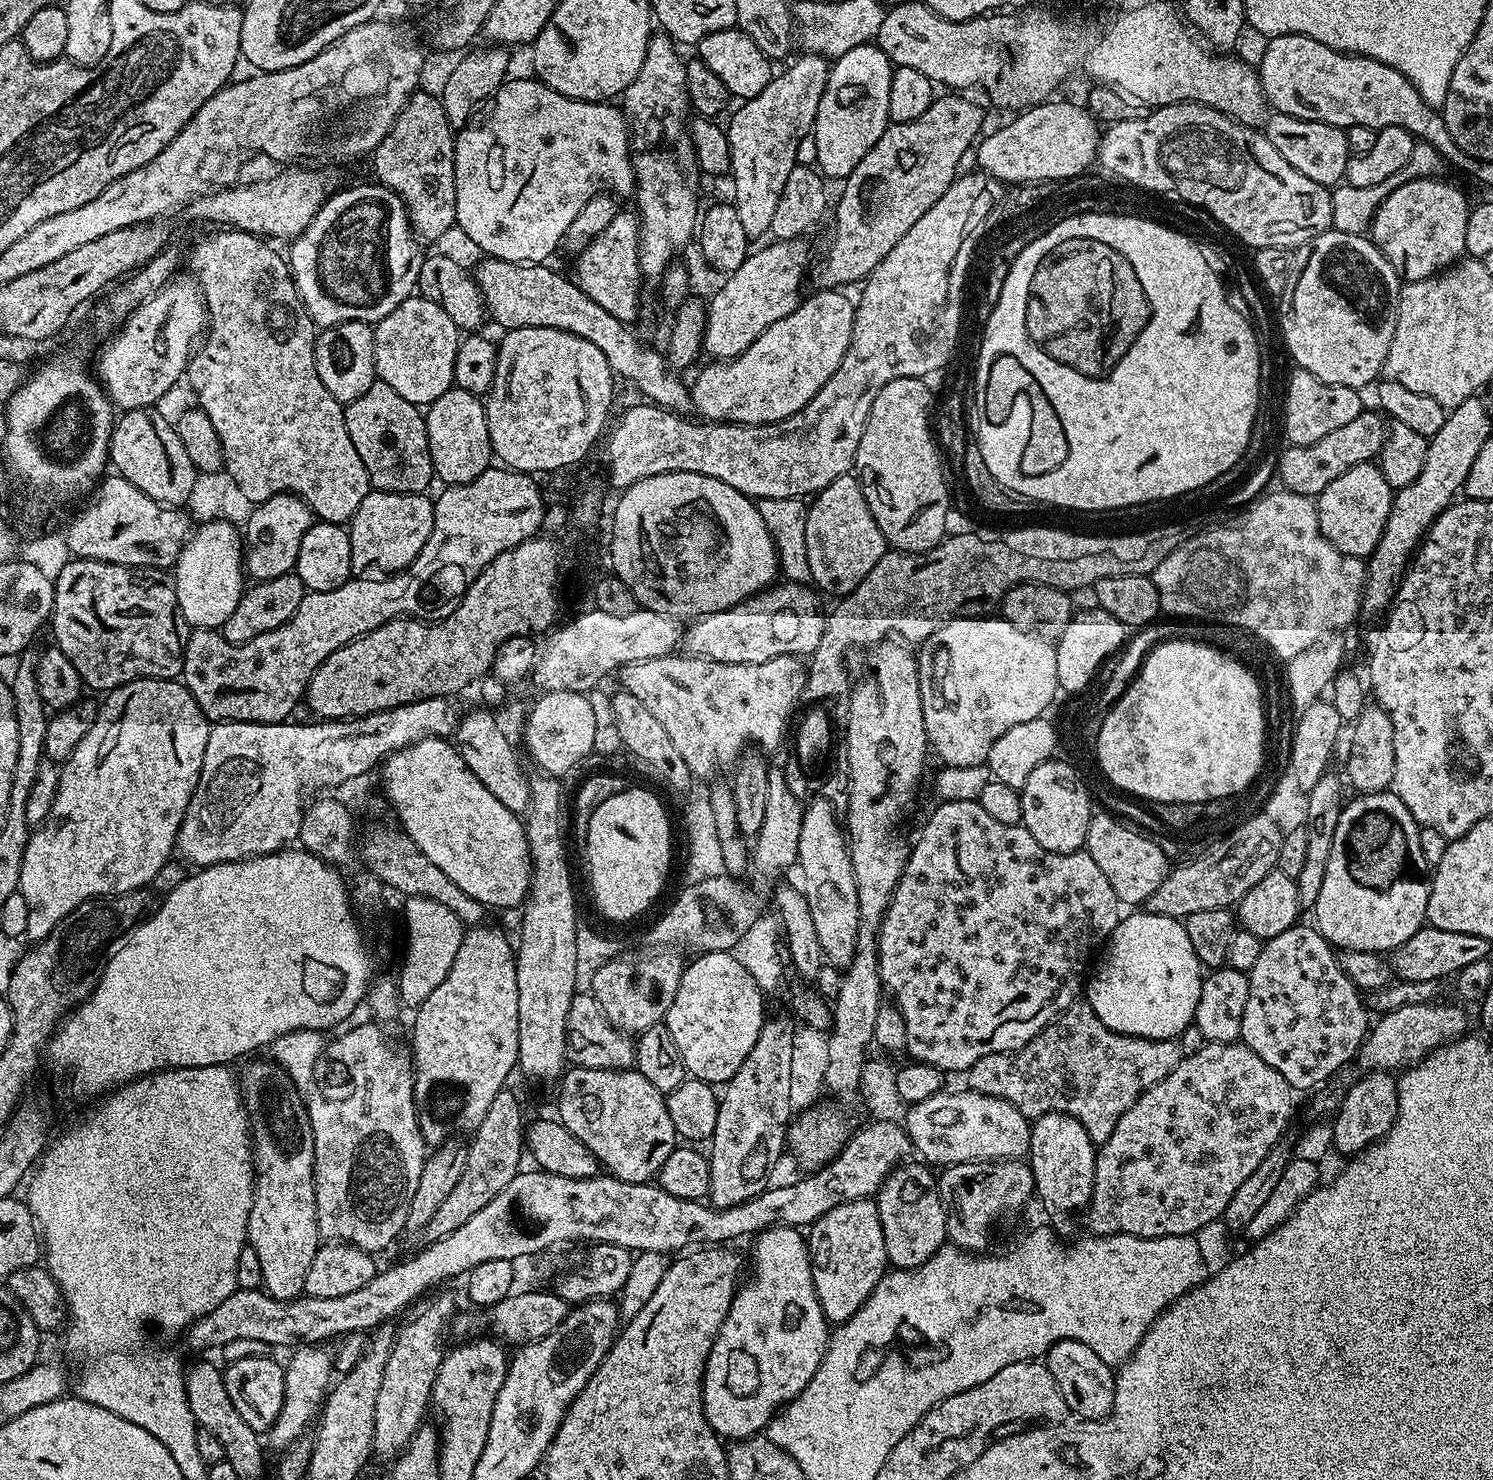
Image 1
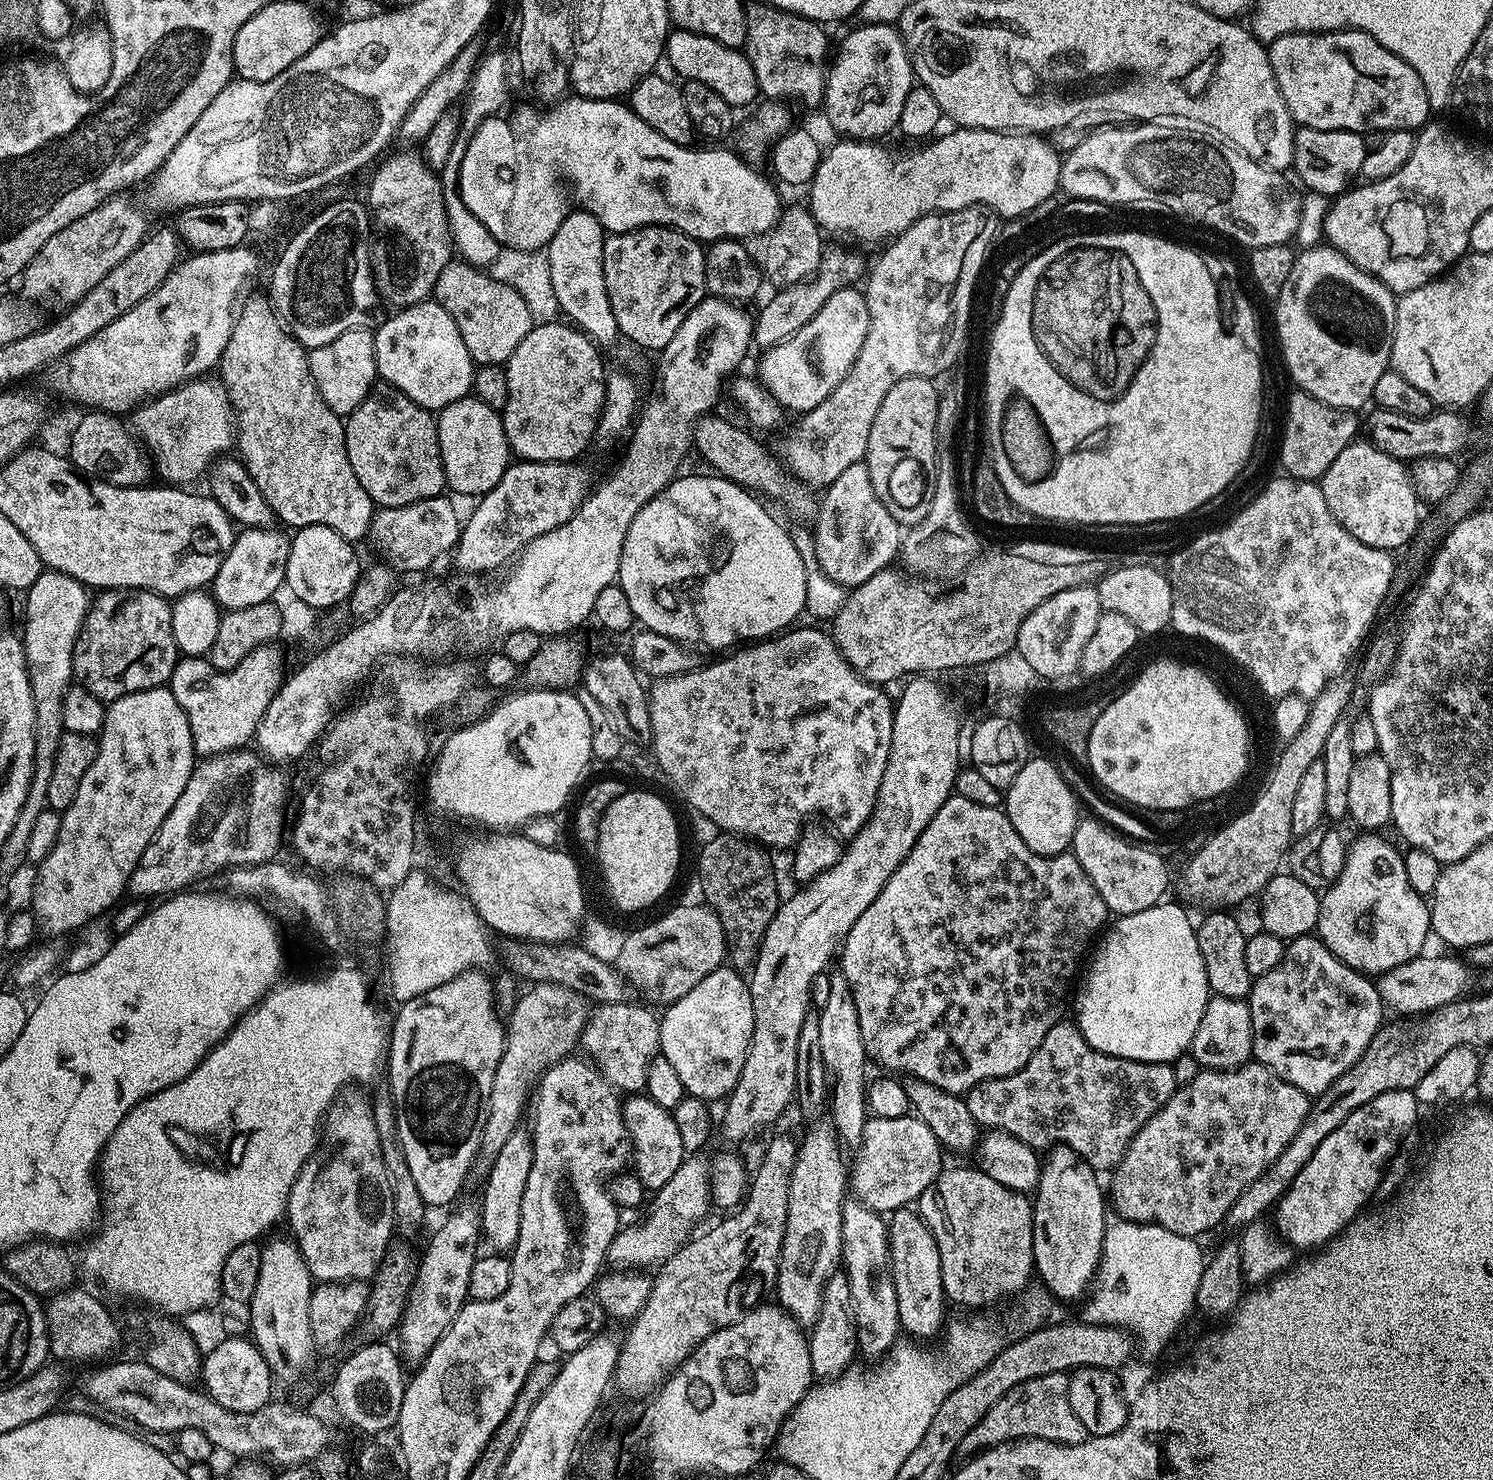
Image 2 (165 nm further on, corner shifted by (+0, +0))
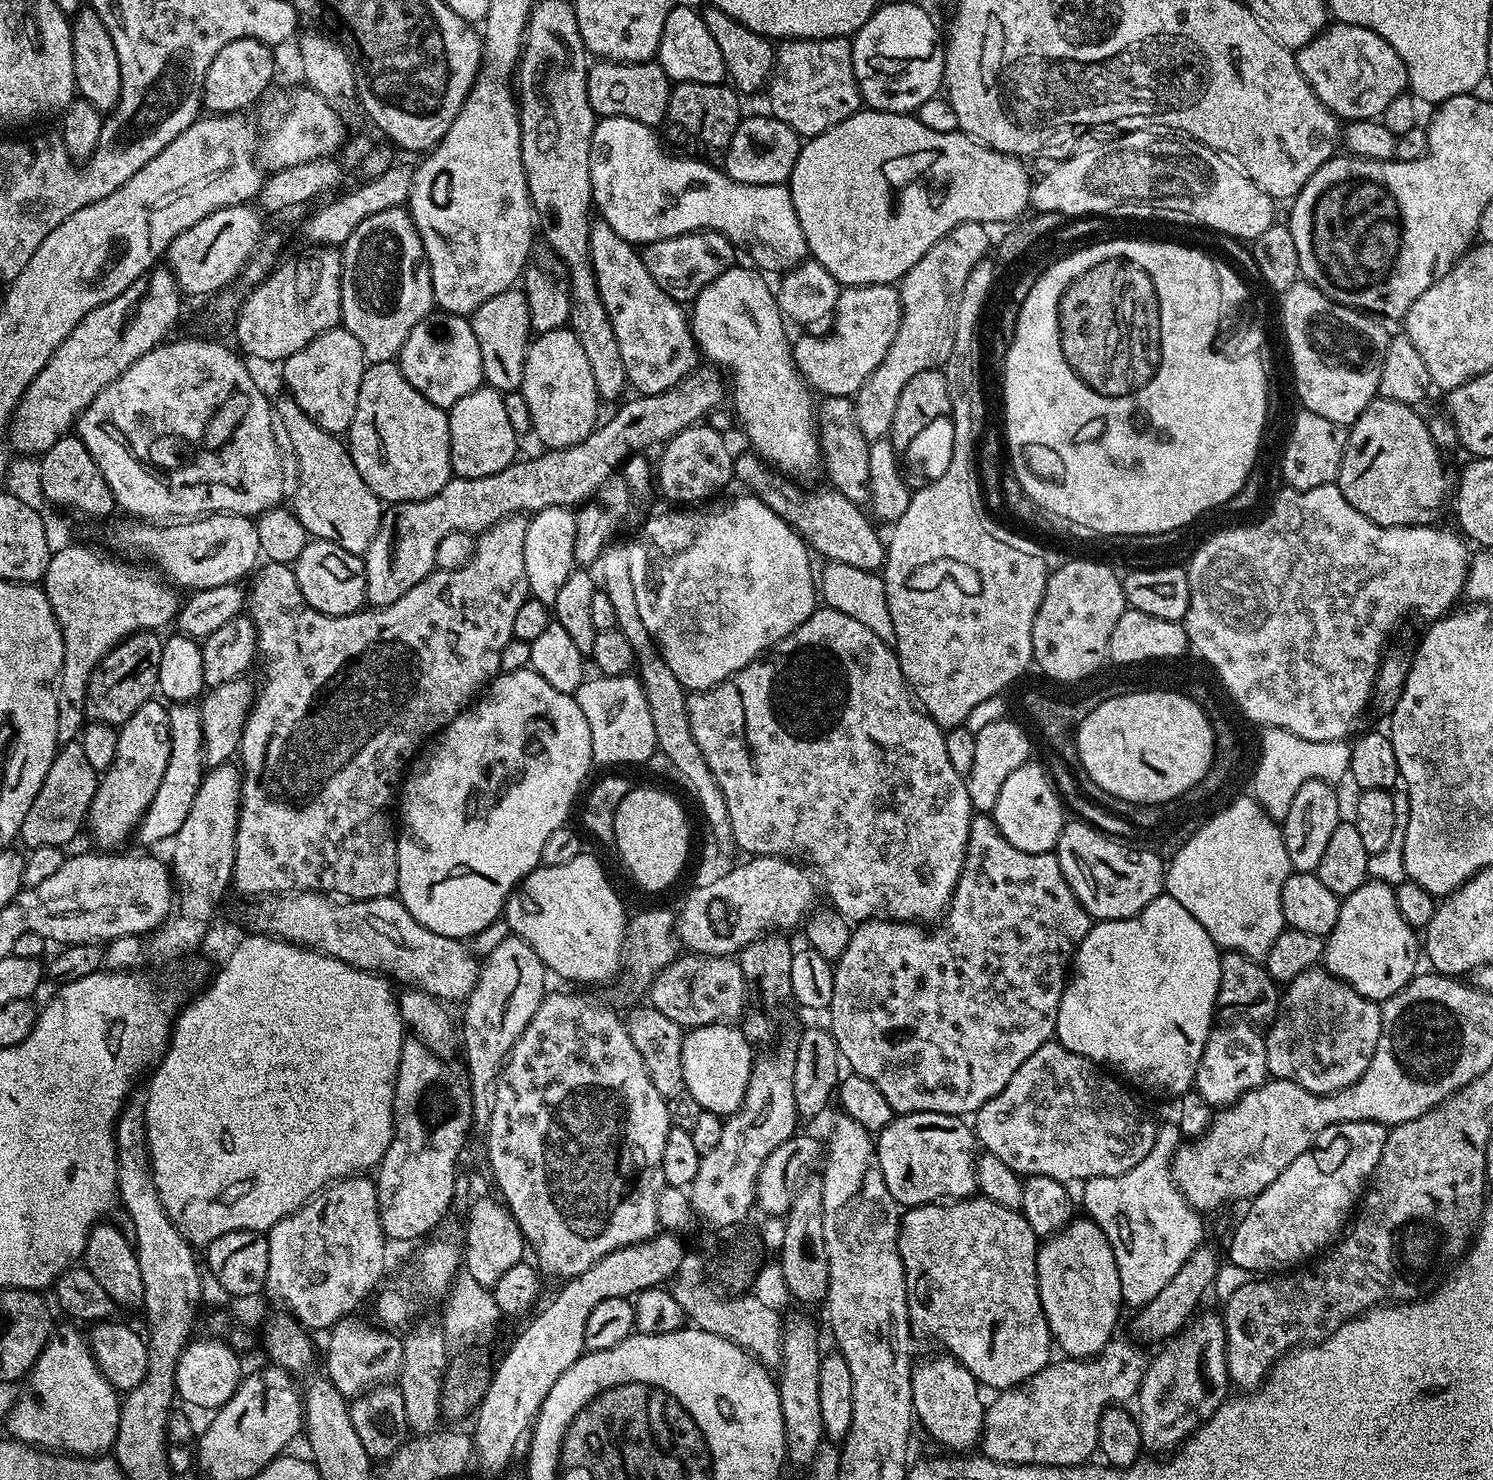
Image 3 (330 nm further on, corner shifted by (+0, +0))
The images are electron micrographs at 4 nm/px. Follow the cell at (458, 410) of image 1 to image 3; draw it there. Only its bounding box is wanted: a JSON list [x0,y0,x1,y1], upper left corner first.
[447,386,518,480]

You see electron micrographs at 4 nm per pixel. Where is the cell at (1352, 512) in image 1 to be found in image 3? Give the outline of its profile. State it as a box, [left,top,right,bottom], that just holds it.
[1338,398,1444,528]

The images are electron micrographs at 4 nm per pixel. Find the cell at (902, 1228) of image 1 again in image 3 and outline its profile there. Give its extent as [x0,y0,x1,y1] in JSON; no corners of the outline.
[912,1354,985,1454]

